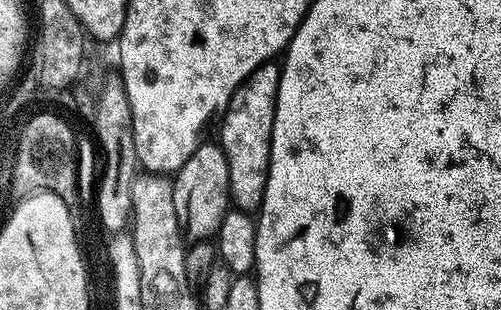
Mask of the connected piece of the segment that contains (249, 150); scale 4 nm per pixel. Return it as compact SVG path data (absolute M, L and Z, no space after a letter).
M275 60L258 67L236 88L228 108L222 114L218 144L226 155L228 195L231 204L243 213L255 214L266 195L266 179L270 171L270 147L276 96L281 66Z

